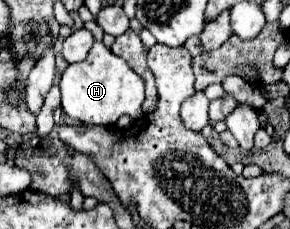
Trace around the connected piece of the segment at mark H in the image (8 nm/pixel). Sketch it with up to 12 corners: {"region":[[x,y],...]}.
{"region":[[103,42],[61,74],[83,124],[143,116],[145,80]]}

